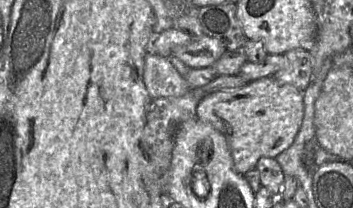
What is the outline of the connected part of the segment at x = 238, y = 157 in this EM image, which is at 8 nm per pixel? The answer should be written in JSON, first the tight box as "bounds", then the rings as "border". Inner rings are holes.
{"bounds":[197,77,304,175],"border":[[[274,77],[260,78],[242,87],[209,94],[198,104],[197,117],[225,135],[234,168],[243,175],[255,169],[260,158],[276,158],[292,145],[304,118],[304,95]]]}

